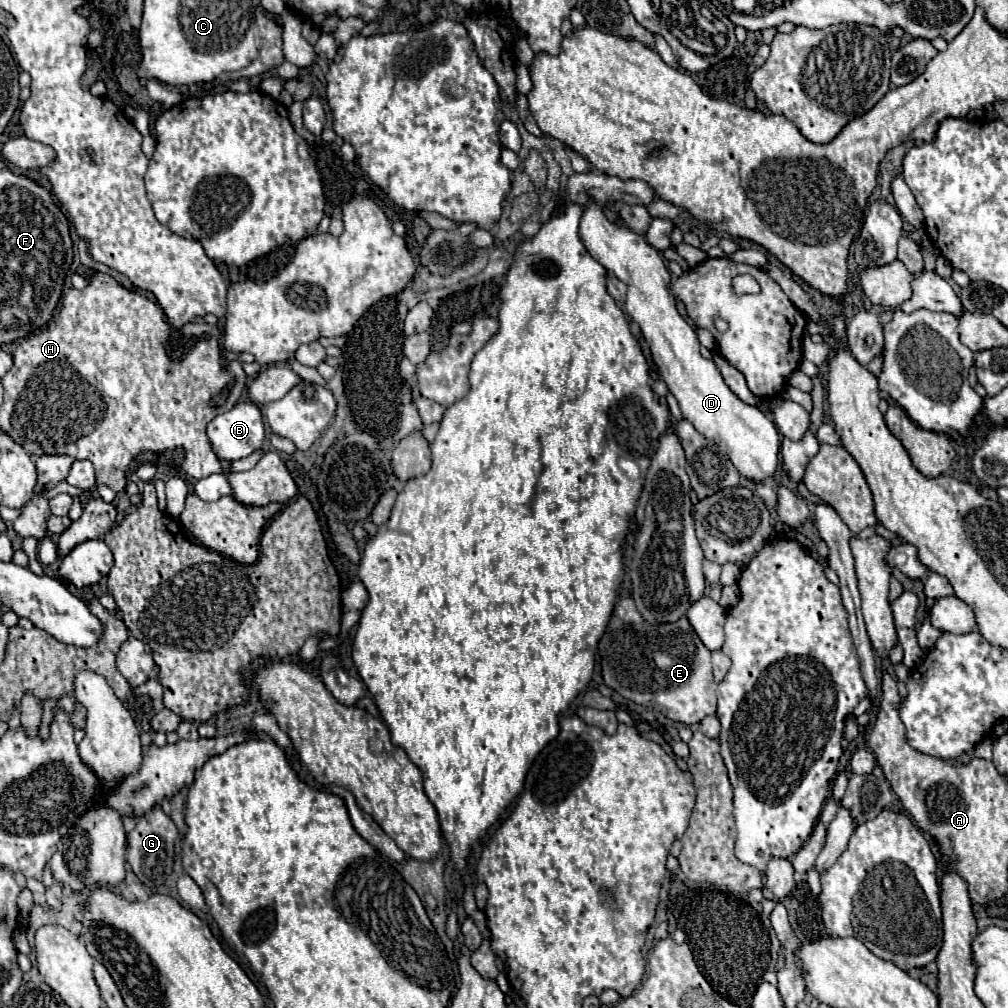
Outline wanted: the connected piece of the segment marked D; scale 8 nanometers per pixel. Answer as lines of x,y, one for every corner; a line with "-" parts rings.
590,202
584,208
582,226
580,226
580,240
582,240
582,244
586,246
586,250
590,252
590,256
594,260
598,260
618,280
628,284
628,298
626,298
624,310
630,316
630,320
634,320
640,326
642,336
644,336
646,344
650,346
652,360
658,366
660,376
666,382
668,390
678,400
682,416
688,422
692,422
692,426
700,434
704,434
708,440
714,440
716,444
720,444
726,450
728,458
734,462
734,466
738,468
738,472
742,476
752,478
752,480
766,480
766,478
774,476
776,466
778,466
778,452
780,452
780,434
778,434
776,426
764,416
762,410
758,410
756,406
750,406
750,404
744,404
742,400
738,400
738,396
734,396
734,392
724,384
724,380
722,380
718,368
714,366
714,362
706,360
700,354
700,342
696,338
694,328
690,328
690,324
676,310
676,300
674,300
674,296
670,292
670,272
668,272
666,264
662,262
658,250
650,248
646,238
642,234
630,230
626,224
610,222
606,218
602,206
598,206
596,202

